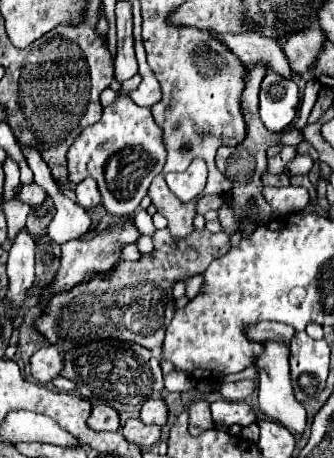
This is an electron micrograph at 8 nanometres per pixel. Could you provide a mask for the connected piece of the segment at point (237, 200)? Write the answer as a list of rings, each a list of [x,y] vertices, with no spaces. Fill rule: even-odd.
[[[249,65],[247,67],[247,87],[243,91],[243,97],[241,97],[241,107],[243,107],[243,117],[245,117],[245,123],[247,123],[247,137],[241,145],[237,147],[229,147],[229,149],[219,149],[217,151],[217,163],[221,163],[225,175],[233,181],[233,191],[231,191],[231,205],[233,209],[245,209],[245,205],[249,203],[247,199],[253,197],[253,201],[257,201],[257,217],[261,217],[261,221],[257,221],[259,225],[269,221],[271,219],[271,207],[267,205],[265,197],[263,197],[263,173],[267,171],[267,149],[275,143],[285,143],[285,145],[291,145],[297,147],[303,140],[304,136],[302,131],[294,130],[287,131],[287,133],[271,133],[265,129],[265,125],[261,125],[261,119],[259,119],[259,85],[267,73],[265,65]]]

